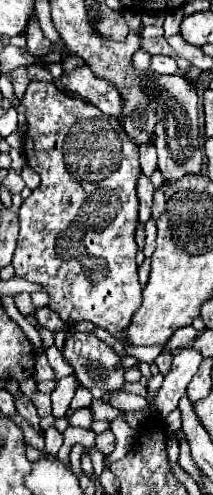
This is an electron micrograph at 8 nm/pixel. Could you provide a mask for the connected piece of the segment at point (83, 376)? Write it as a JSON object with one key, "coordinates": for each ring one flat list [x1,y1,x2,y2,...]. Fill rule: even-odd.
{"coordinates":[[83,331,83,335,69,333,61,353,63,353,63,359,73,367,79,383,83,387,87,387,93,393,93,397,101,399,107,391,115,391,125,385,125,381,123,381,125,371,119,365,121,357,109,345,105,345,101,339,97,339,93,333,87,333,87,331]]}

